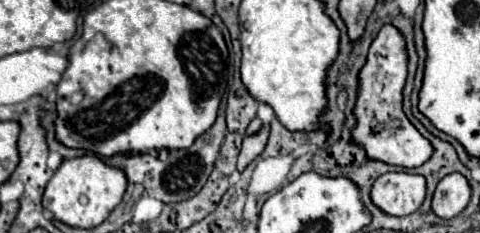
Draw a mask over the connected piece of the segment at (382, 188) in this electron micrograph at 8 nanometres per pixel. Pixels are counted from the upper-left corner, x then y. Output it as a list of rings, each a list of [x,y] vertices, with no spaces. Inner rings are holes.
[[[385,173],[371,187],[371,201],[393,217],[411,215],[425,199],[425,177],[411,173]]]

